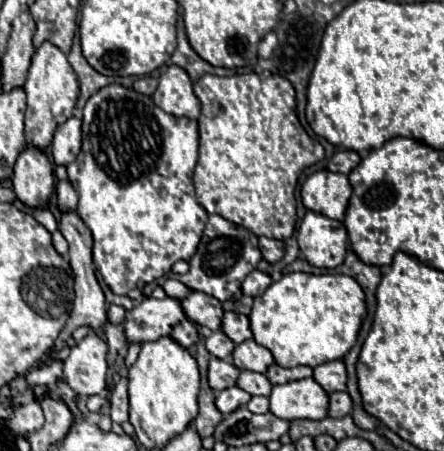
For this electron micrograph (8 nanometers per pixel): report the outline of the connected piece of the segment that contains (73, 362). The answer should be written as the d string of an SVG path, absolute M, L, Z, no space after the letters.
M90 333L80 343L76 343L70 351L70 357L62 361L64 381L80 395L100 395L106 391L106 341Z

